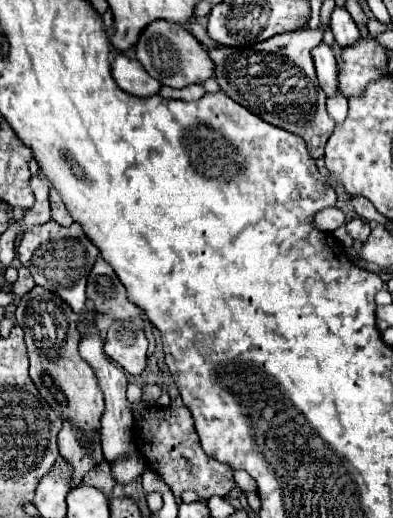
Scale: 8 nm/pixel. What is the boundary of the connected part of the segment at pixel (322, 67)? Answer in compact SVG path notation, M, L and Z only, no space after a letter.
M323 42L317 48L313 48L313 62L315 62L315 70L317 70L317 80L319 86L323 88L325 96L331 98L337 94L337 64L335 64L335 56L333 50Z

